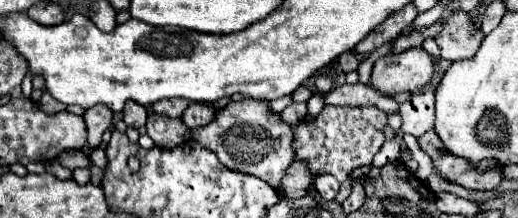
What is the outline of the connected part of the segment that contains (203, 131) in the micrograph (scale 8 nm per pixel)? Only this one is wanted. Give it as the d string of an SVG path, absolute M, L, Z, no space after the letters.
M229 101L221 111L217 111L215 119L209 125L197 127L191 133L193 139L197 139L209 151L213 151L225 167L261 177L271 187L279 187L287 167L293 163L291 125L287 125L279 113L273 113L267 101Z

